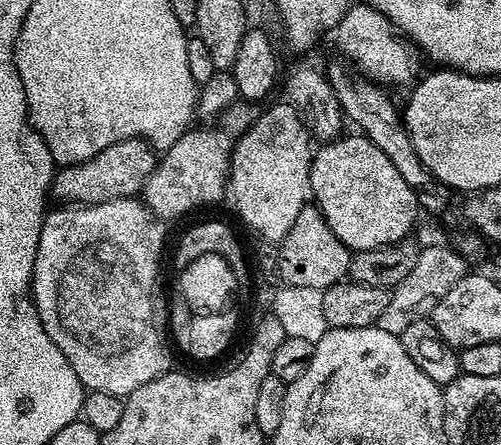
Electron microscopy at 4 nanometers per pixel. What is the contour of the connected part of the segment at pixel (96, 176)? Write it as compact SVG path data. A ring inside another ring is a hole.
M145 139L116 141L116 145L108 145L108 149L104 149L88 161L77 163L74 167L55 170L53 198L58 198L57 202L62 205L85 205L135 198L146 186L148 177L158 165L158 160L155 148Z

